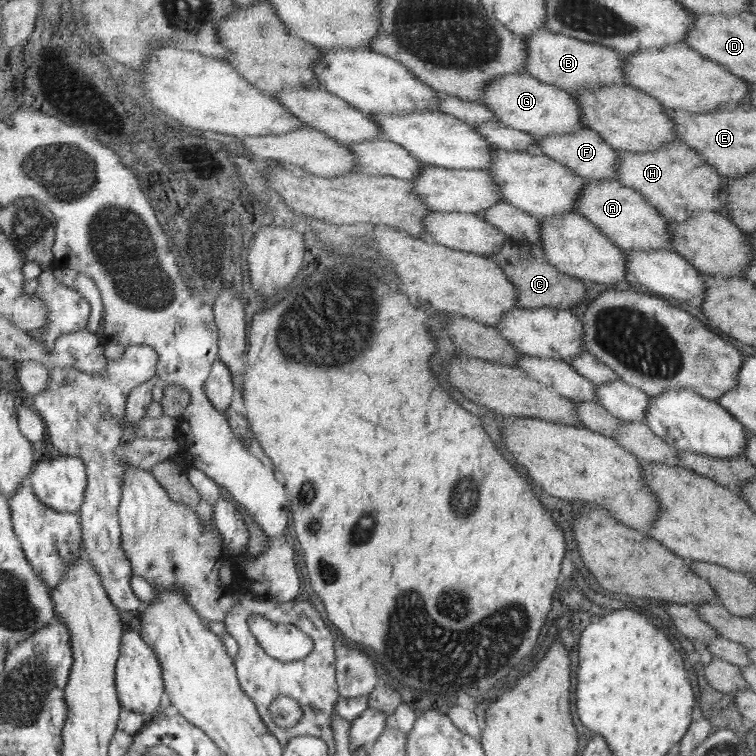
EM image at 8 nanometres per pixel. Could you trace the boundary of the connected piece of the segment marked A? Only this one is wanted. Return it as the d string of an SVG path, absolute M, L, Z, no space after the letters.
M591 179L577 200L575 212L594 222L624 250L669 249L670 224L638 190L626 187L618 179Z

